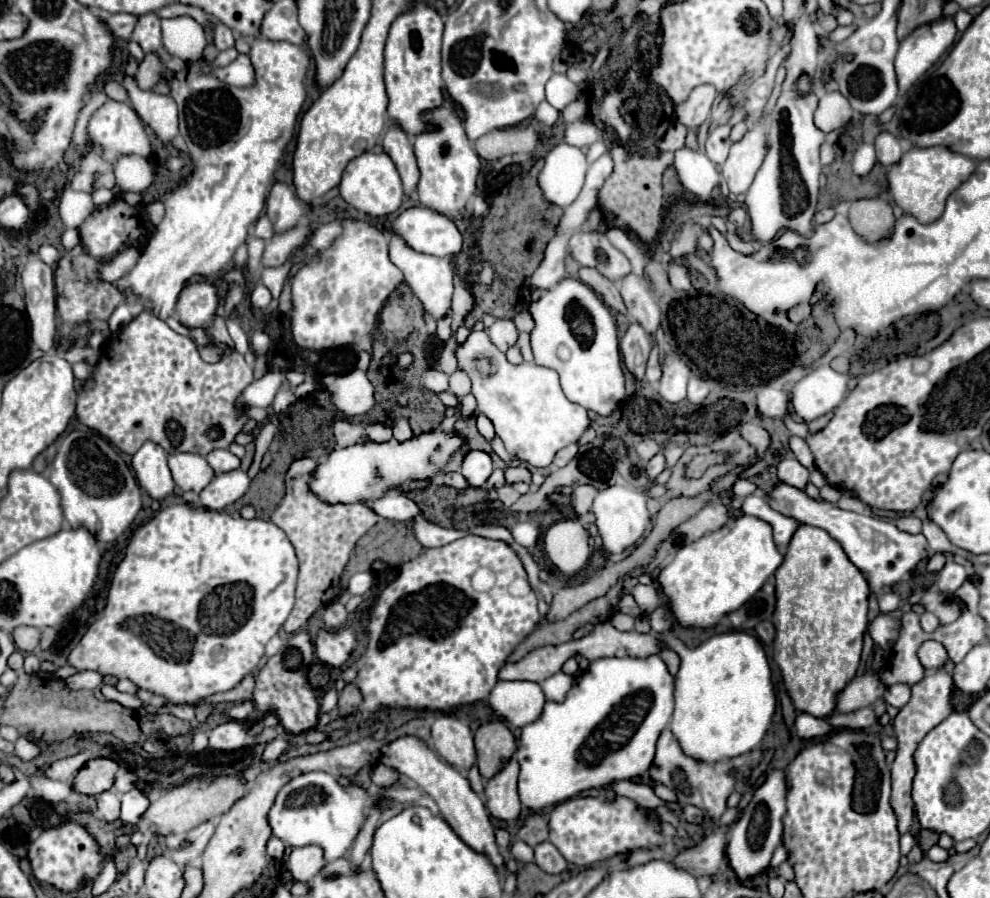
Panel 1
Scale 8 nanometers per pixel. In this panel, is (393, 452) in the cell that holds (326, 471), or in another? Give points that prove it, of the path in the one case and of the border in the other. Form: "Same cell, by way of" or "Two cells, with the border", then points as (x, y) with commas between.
Same cell, by way of (360, 465)

